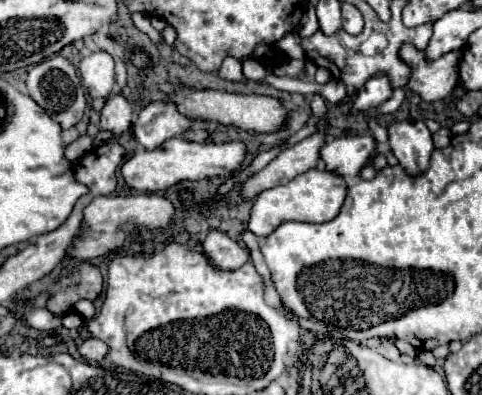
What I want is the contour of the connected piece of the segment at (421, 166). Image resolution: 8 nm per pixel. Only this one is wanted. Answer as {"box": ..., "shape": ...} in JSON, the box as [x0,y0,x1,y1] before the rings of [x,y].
{"box":[389,122,433,176],"shape":[[[395,122],[389,128],[389,144],[409,176],[419,176],[427,170],[433,152],[433,140],[423,122]]]}

